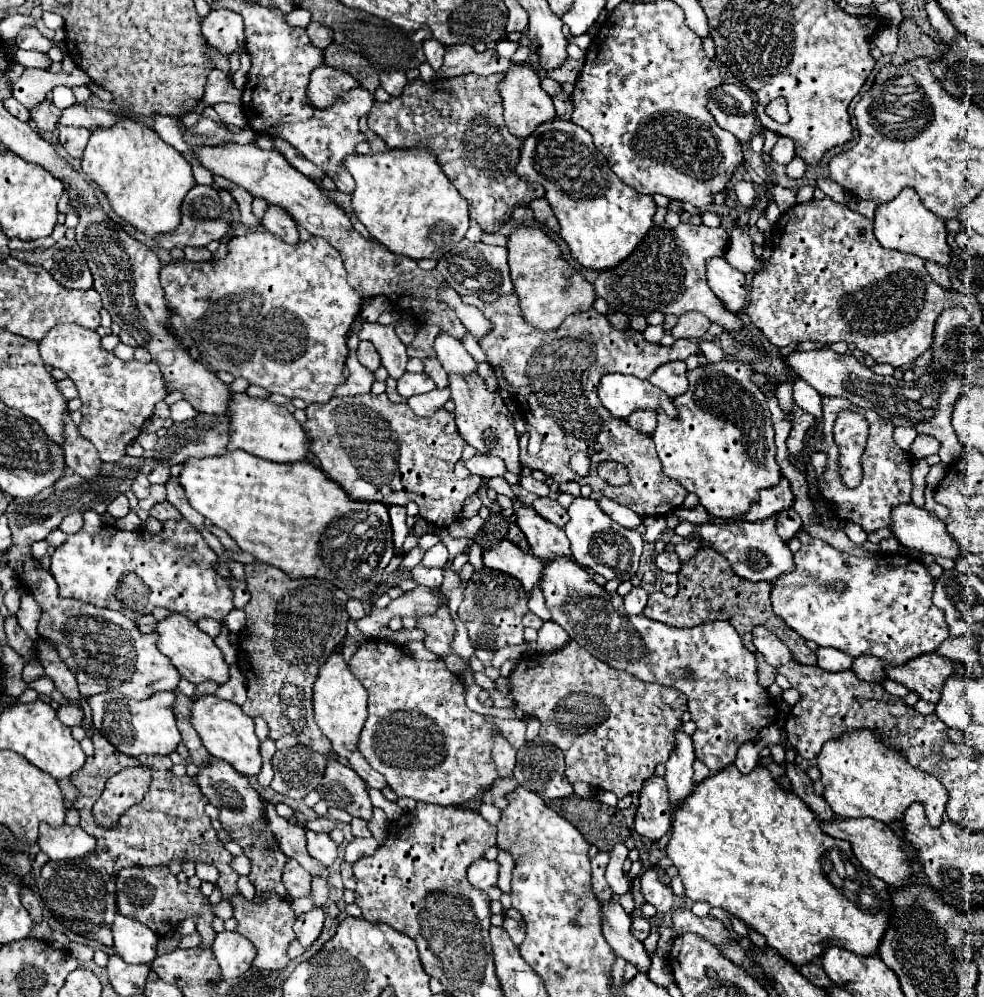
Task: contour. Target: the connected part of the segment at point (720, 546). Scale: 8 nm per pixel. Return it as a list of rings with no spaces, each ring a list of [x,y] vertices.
[[[771,518],[761,522],[731,522],[731,524],[703,524],[699,530],[699,536],[703,544],[723,554],[729,564],[733,566],[733,572],[739,578],[745,578],[749,582],[763,582],[763,580],[777,580],[781,574],[793,572],[793,552],[787,548],[787,544],[777,536],[775,522]]]

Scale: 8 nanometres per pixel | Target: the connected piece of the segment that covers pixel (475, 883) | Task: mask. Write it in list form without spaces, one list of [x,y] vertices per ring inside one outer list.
[[[485,858],[475,860],[467,870],[467,880],[473,888],[483,890],[491,900],[501,898],[501,890],[497,888],[497,876],[499,876],[499,864],[489,862]]]

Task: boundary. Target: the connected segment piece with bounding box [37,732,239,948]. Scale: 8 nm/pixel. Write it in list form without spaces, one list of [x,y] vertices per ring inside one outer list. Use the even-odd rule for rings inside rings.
[[[101,734],[91,736],[95,752],[87,758],[83,768],[77,774],[71,774],[71,784],[79,790],[79,796],[73,800],[73,808],[81,816],[81,826],[97,840],[97,846],[91,854],[73,858],[73,860],[49,860],[39,874],[37,880],[37,892],[53,918],[61,922],[71,932],[91,938],[103,946],[113,946],[111,938],[111,924],[117,914],[115,908],[115,876],[125,866],[157,866],[157,864],[169,864],[169,860],[179,862],[207,862],[213,864],[219,870],[219,888],[223,898],[229,898],[233,894],[239,894],[237,890],[237,874],[231,870],[231,854],[223,848],[223,844],[217,840],[217,832],[213,830],[205,806],[207,798],[201,794],[199,786],[193,782],[193,778],[175,776],[171,774],[171,760],[169,756],[161,758],[143,758],[151,770],[153,778],[149,784],[149,792],[141,800],[141,804],[131,806],[121,822],[113,826],[111,830],[99,826],[93,818],[93,802],[101,796],[103,784],[109,780],[109,776],[117,774],[125,766],[131,766],[131,758],[117,752]]]

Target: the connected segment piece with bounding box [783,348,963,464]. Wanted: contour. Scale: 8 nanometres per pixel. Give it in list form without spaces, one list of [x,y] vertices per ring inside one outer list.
[[[819,348],[801,352],[795,350],[783,358],[785,364],[807,384],[811,384],[823,396],[843,396],[851,400],[859,408],[873,408],[879,416],[887,418],[895,426],[911,426],[917,432],[933,434],[941,442],[941,462],[953,464],[961,458],[963,446],[951,428],[951,412],[953,402],[961,394],[961,376],[935,376],[927,374],[913,382],[895,380],[893,376],[879,376],[855,360],[851,354],[835,354],[831,348]]]

